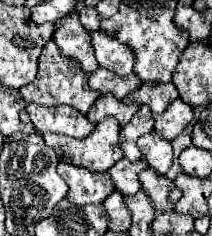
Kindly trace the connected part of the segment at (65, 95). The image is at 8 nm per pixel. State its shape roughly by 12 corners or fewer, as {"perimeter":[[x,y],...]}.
{"perimeter":[[53,40],[37,78],[19,92],[41,106],[67,104],[87,114],[99,94]]}

